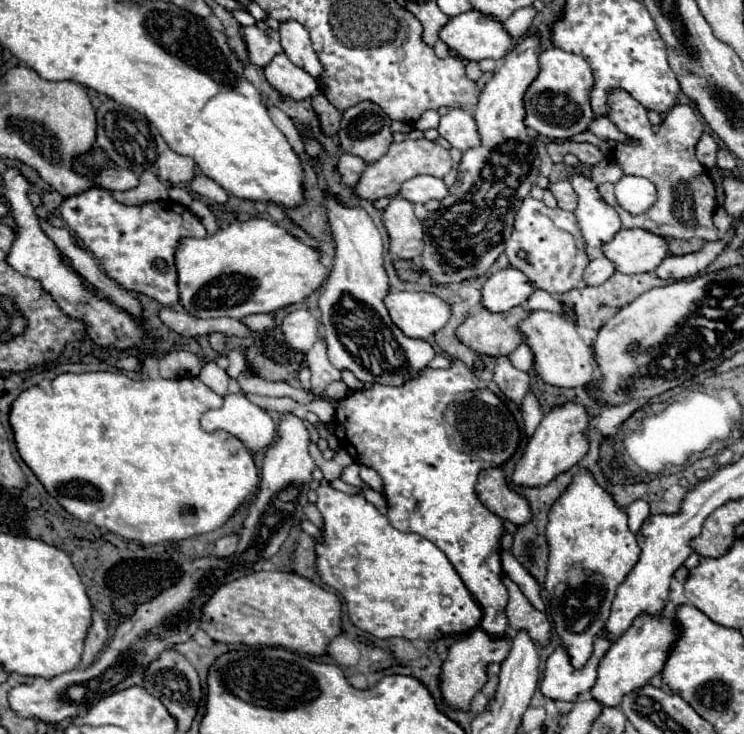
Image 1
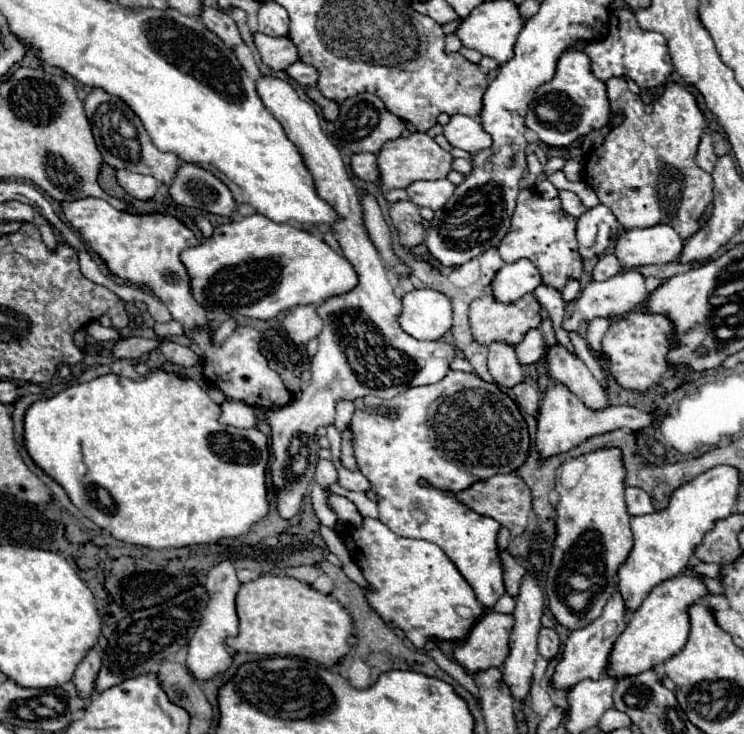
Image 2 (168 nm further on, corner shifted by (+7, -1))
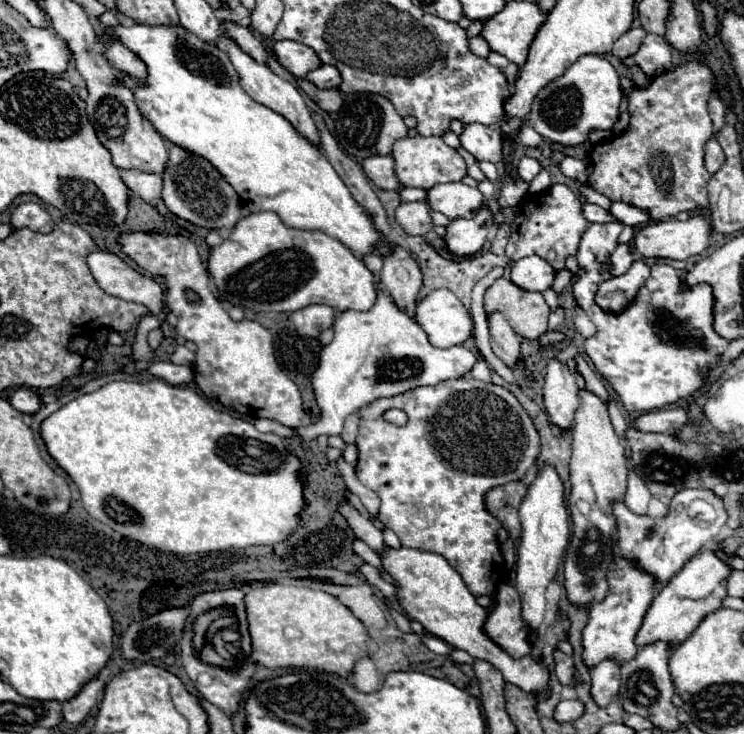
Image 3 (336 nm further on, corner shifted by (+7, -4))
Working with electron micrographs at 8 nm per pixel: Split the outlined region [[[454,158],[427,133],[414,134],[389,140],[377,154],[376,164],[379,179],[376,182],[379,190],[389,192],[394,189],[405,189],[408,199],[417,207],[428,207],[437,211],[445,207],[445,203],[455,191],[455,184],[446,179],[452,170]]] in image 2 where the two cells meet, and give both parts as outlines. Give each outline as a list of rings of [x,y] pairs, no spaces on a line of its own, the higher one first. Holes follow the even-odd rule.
[[[427,133],[414,134],[389,140],[377,154],[376,164],[379,179],[376,182],[379,190],[389,192],[394,189],[405,189],[416,180],[440,180],[446,178],[452,170],[454,158]]]
[[[446,178],[440,180],[416,180],[405,188],[408,199],[417,207],[428,207],[437,211],[445,207],[445,203],[455,191],[455,184]]]

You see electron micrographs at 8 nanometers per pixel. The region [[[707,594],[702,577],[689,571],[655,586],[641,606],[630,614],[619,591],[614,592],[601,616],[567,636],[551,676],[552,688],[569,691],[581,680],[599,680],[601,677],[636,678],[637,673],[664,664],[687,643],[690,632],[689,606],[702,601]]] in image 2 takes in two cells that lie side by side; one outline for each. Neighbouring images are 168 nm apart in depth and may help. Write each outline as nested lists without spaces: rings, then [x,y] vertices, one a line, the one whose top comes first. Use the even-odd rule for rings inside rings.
[[[689,571],[677,574],[675,578],[670,578],[662,584],[655,586],[647,598],[643,600],[641,606],[635,612],[627,614],[627,626],[613,643],[612,652],[609,653],[608,667],[604,671],[604,677],[629,679],[633,676],[636,678],[637,673],[654,669],[656,666],[664,664],[665,661],[675,656],[675,654],[678,654],[685,647],[689,637],[690,623],[687,610],[694,602],[702,601],[704,595],[707,594],[708,591],[702,582],[702,577],[698,573]]]
[[[616,591],[605,605],[601,616],[598,616],[591,624],[585,625],[585,628],[571,631],[567,640],[562,644],[557,666],[551,676],[552,688],[569,691],[581,680],[599,680],[604,677],[613,643],[627,626],[627,614],[628,609],[625,608],[619,591]]]

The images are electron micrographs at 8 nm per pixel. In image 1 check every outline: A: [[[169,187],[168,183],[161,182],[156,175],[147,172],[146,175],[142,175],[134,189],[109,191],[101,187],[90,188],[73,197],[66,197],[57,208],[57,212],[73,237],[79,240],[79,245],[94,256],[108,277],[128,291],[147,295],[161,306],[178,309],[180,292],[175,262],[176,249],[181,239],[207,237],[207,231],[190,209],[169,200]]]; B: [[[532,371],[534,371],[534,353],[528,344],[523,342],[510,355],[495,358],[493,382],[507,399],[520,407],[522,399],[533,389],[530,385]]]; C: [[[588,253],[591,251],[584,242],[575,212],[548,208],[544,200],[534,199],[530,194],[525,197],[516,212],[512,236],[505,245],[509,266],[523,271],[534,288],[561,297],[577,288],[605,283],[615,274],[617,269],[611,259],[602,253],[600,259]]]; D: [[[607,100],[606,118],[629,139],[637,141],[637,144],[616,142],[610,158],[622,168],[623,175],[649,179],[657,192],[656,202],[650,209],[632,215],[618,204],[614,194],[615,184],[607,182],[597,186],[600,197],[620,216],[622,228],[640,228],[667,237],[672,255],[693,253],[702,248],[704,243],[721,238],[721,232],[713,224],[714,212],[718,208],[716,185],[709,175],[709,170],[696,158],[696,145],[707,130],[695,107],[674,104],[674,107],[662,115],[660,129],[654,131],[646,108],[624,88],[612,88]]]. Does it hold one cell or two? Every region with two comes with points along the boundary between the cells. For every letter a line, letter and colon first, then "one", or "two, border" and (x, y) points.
A: two, border (108, 192), (119, 202), (128, 205), (168, 200)
B: two, border (506, 356), (515, 366), (531, 373)
C: two, border (593, 257), (583, 272), (583, 278), (587, 285)
D: one

